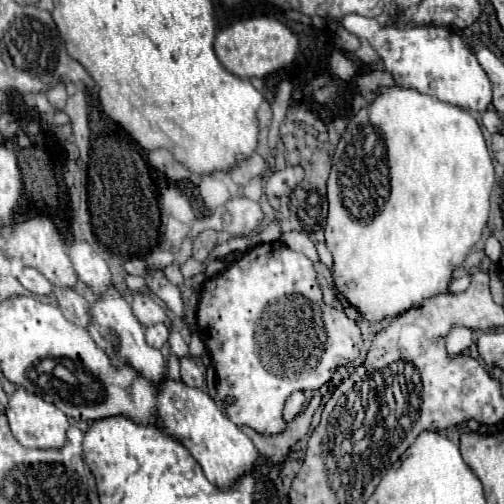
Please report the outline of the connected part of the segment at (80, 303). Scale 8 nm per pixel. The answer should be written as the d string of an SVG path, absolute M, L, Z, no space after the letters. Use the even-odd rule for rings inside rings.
M55 286L53 294L69 322L83 328L89 324L89 302L83 296L79 296L73 288L63 288L63 286Z

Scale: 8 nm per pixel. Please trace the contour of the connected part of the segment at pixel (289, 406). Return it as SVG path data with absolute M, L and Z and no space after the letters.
M293 392L293 394L287 398L287 402L285 402L285 408L283 408L283 420L285 420L285 422L291 422L291 420L301 412L303 404L305 404L303 392Z

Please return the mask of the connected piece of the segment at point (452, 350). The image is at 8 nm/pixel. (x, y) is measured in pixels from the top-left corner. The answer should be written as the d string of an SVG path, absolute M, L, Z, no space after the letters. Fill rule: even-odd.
M455 326L445 338L445 346L447 346L449 356L465 352L471 346L471 342L473 342L473 332L463 326Z

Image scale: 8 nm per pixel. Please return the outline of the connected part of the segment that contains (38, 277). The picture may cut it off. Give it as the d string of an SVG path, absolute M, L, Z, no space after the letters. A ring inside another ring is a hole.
M25 268L23 274L19 276L19 282L33 294L51 294L51 286L53 286L43 274L39 274L33 268Z

